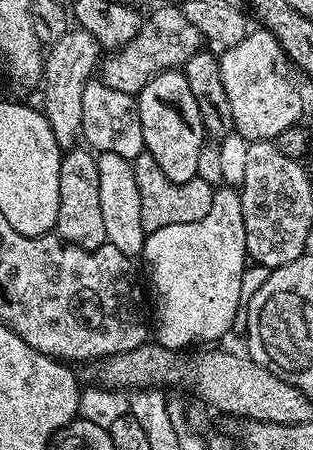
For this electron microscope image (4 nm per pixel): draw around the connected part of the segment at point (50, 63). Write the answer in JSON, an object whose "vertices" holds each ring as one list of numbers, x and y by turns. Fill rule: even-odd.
{"vertices":[[68,28,60,40,49,43,44,54,42,67,42,115,52,126,52,136,56,136,56,144,63,148,70,148,79,141,82,133,82,117,84,116,83,88,91,81,93,72,100,62,100,47,96,36,92,32,81,28]]}

